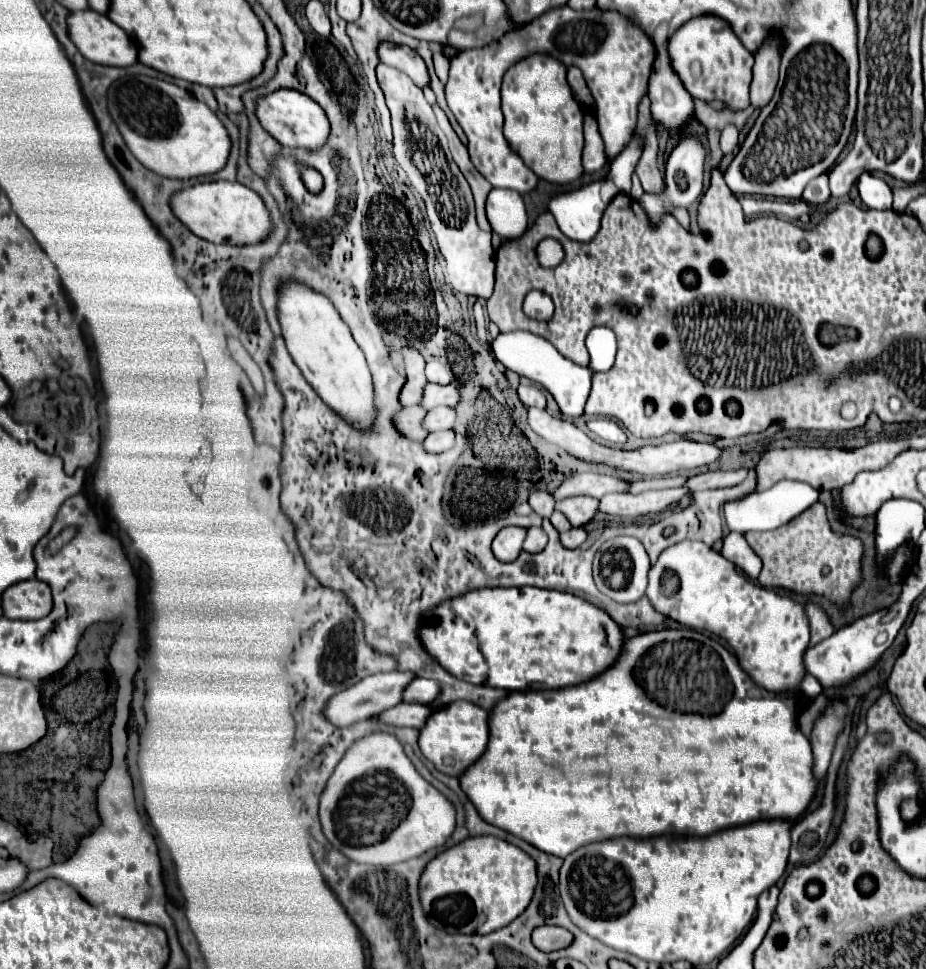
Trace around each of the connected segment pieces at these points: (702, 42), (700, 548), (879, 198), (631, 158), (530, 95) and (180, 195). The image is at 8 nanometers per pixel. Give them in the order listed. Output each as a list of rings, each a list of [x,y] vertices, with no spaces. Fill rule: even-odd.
[[[698,16],[688,20],[670,38],[670,60],[672,68],[680,74],[686,90],[694,98],[722,100],[734,110],[742,110],[750,104],[748,86],[752,82],[754,56],[742,46],[732,28],[720,16]]]
[[[684,540],[664,550],[658,562],[650,568],[648,580],[650,582],[646,596],[658,612],[680,622],[682,626],[694,630],[710,630],[712,634],[724,638],[732,646],[742,670],[758,686],[776,694],[794,694],[796,690],[800,690],[800,684],[806,676],[804,654],[810,646],[810,622],[804,606],[792,596],[762,588],[760,584],[746,578],[730,560],[720,556],[720,552],[696,540]]]
[[[864,174],[858,180],[858,190],[860,190],[860,198],[868,208],[874,210],[888,210],[892,206],[892,190],[890,186],[872,174]]]
[[[636,136],[632,138],[632,142],[624,148],[624,152],[620,156],[616,156],[612,162],[610,162],[610,172],[608,172],[608,178],[614,182],[614,186],[618,188],[618,192],[622,194],[630,194],[630,188],[632,188],[632,174],[634,174],[634,168],[636,168],[636,162],[640,158],[640,140],[636,140]]]
[[[534,54],[512,66],[502,81],[504,136],[522,156],[524,164],[548,182],[568,184],[580,178],[582,170],[582,106],[566,82],[566,66],[552,56]]]
[[[200,182],[190,188],[174,192],[170,202],[174,216],[192,234],[214,244],[230,240],[234,240],[234,244],[256,244],[264,240],[270,230],[270,216],[262,198],[250,188],[244,188],[240,182]]]

